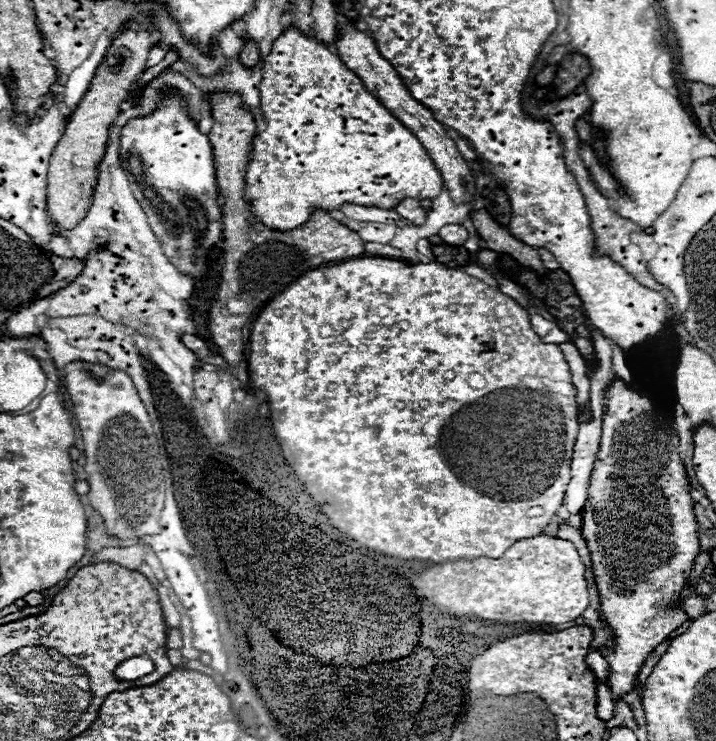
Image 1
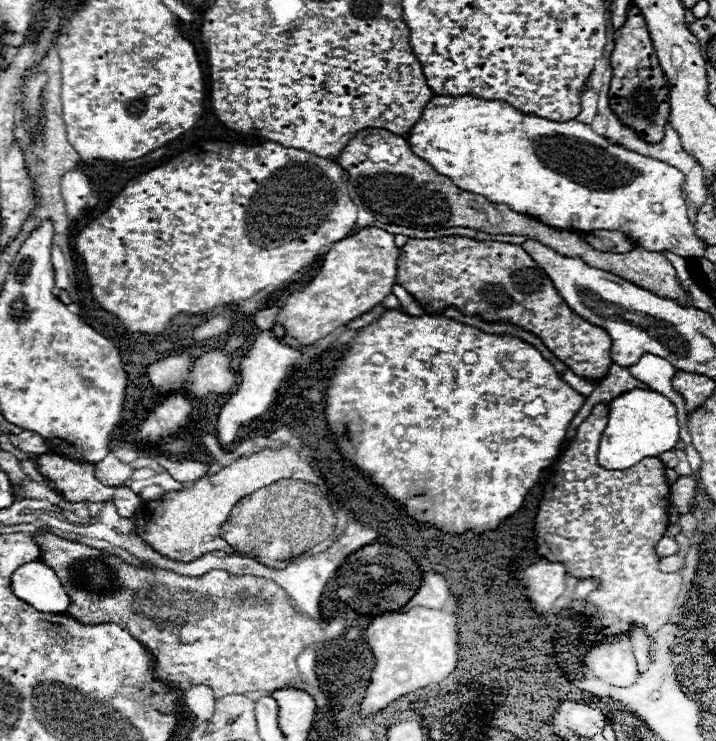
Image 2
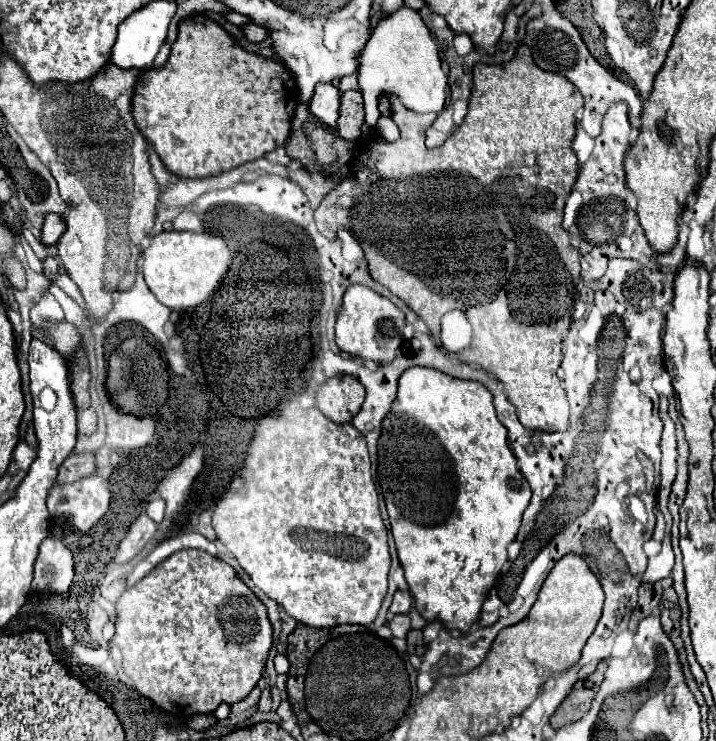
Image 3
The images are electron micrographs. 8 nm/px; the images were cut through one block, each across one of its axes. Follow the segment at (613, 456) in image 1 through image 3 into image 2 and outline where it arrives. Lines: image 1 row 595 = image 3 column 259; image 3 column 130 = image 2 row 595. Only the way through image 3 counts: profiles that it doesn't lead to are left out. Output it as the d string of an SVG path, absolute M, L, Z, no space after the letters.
M596 404L590 416L578 426L576 438L570 442L566 452L558 458L556 470L544 488L544 498L536 514L536 544L540 556L548 562L562 562L566 572L574 578L596 578L600 586L592 590L586 600L596 606L596 614L588 618L582 636L596 644L612 636L628 634L632 626L642 626L648 634L654 634L664 626L678 602L682 590L680 574L664 574L658 564L660 558L654 546L662 540L668 528L668 508L670 508L670 484L666 480L666 468L660 458L648 458L628 470L606 470L598 464L598 442L606 430L610 406Z

